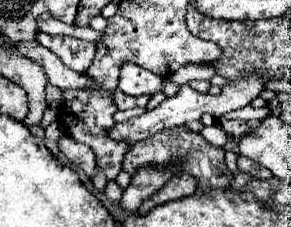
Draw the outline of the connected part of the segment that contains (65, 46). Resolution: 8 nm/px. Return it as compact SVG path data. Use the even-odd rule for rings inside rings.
M38 33L36 41L44 47L48 47L50 51L54 51L70 69L82 73L90 61L94 59L96 53L96 43L90 41L82 41L82 39L74 39L74 37L62 37L62 35L46 35L46 33Z

